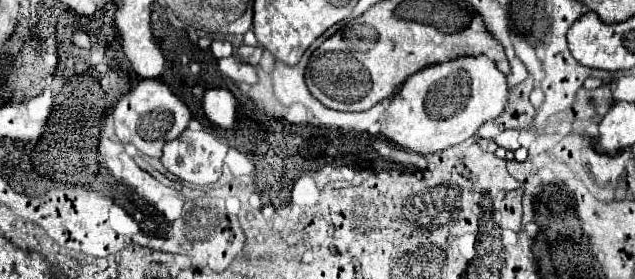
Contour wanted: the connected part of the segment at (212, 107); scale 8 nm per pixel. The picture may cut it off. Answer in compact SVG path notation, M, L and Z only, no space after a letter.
M213 88L205 92L203 108L207 118L221 126L221 128L233 128L235 116L237 116L237 100L235 96L225 88Z

